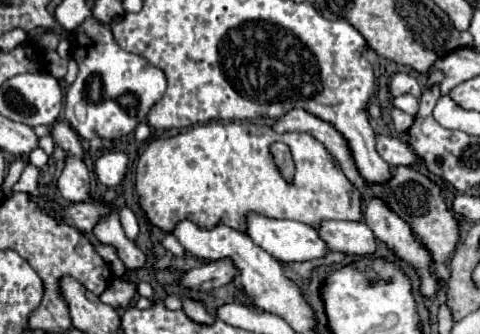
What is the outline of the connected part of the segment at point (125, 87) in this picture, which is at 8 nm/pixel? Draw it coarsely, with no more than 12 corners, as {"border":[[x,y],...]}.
{"border":[[87,18],[65,118],[83,138],[121,138],[167,80]]}

